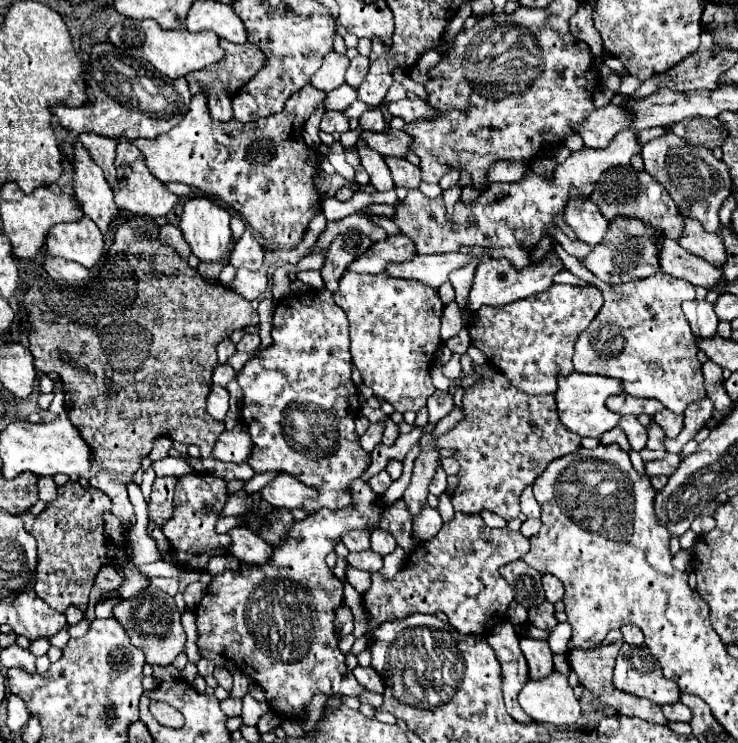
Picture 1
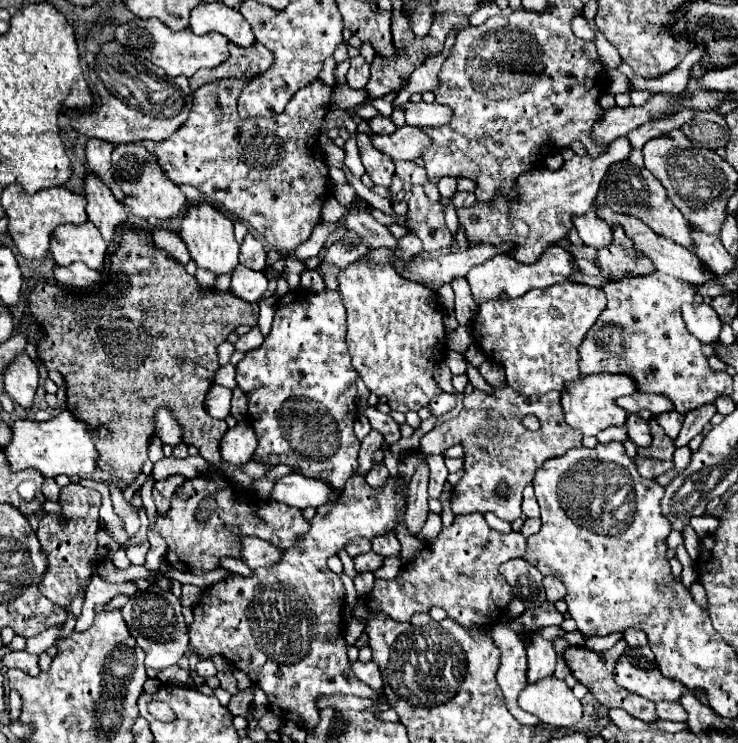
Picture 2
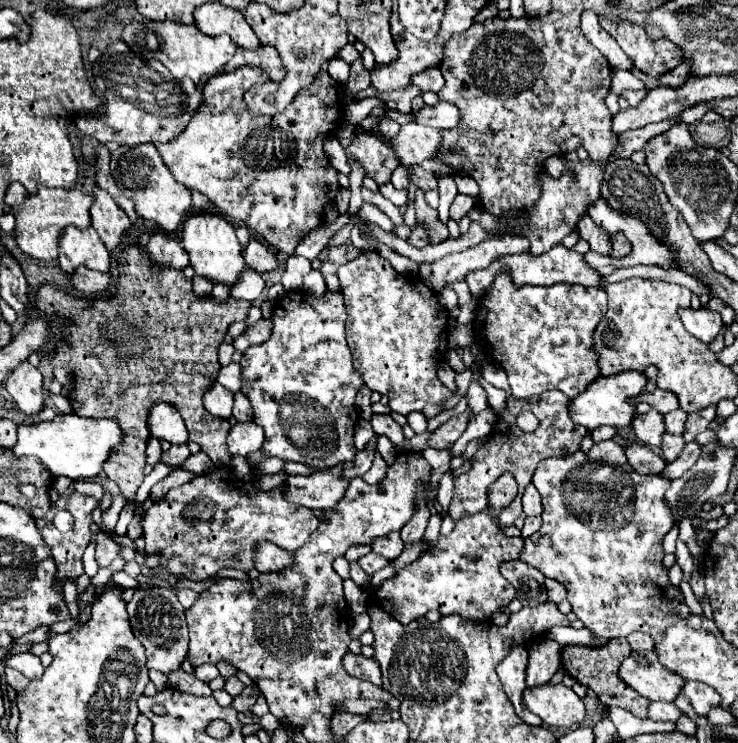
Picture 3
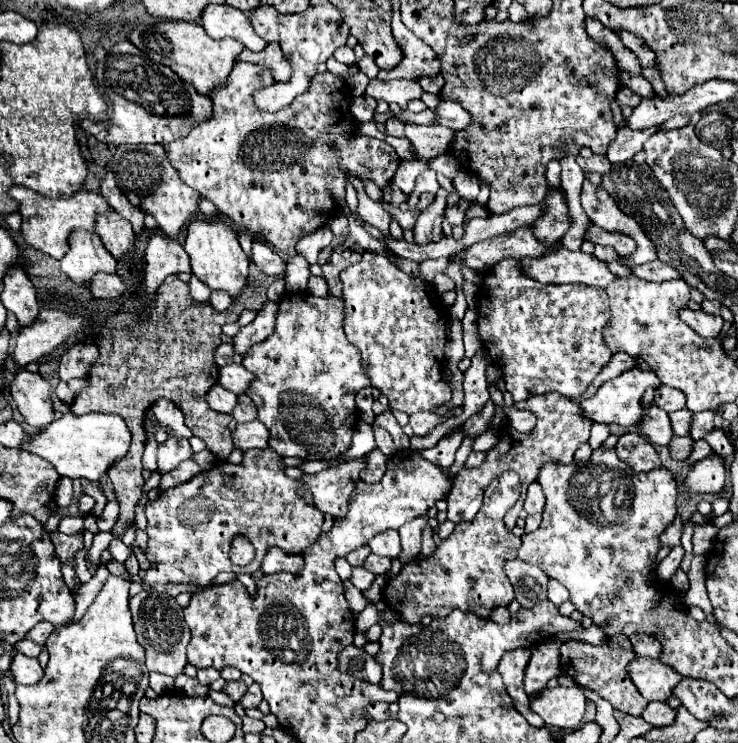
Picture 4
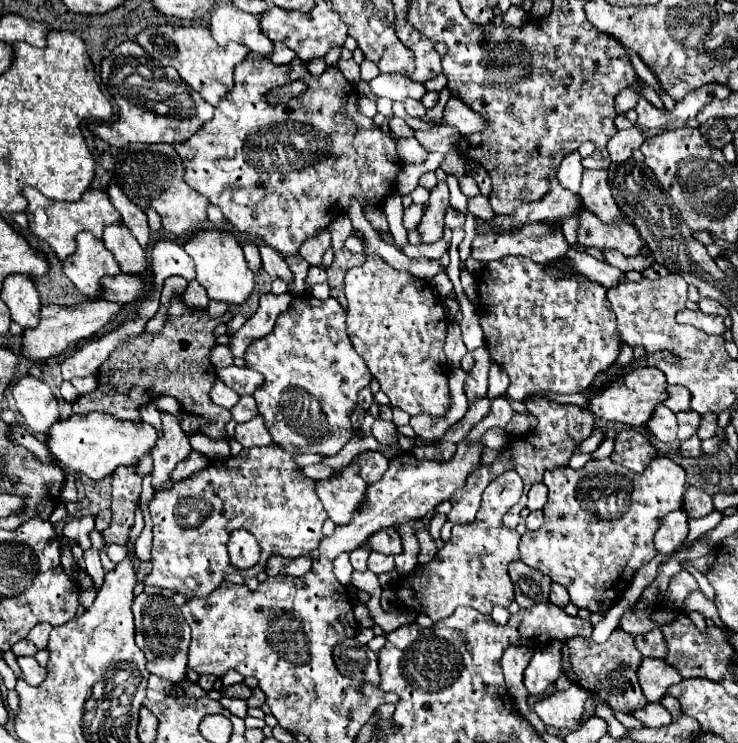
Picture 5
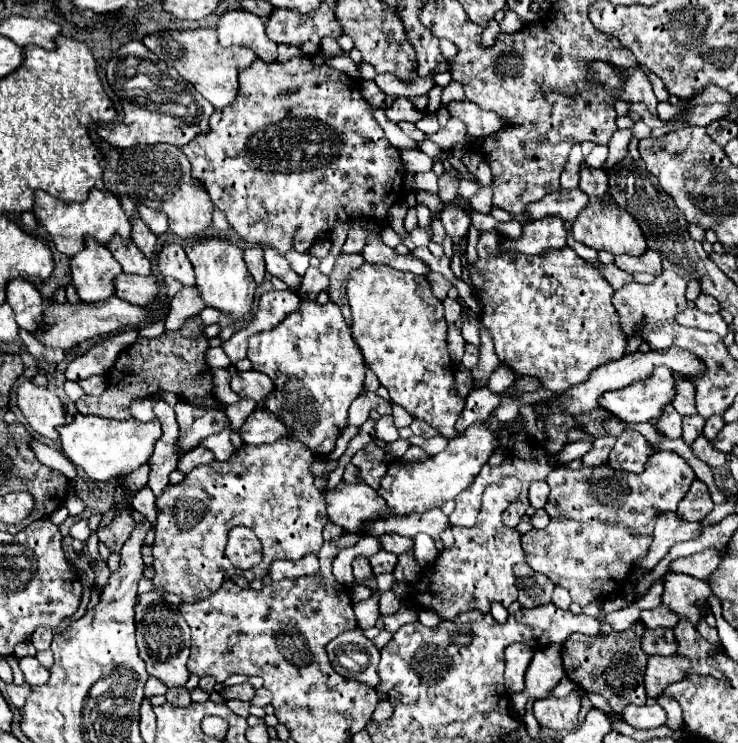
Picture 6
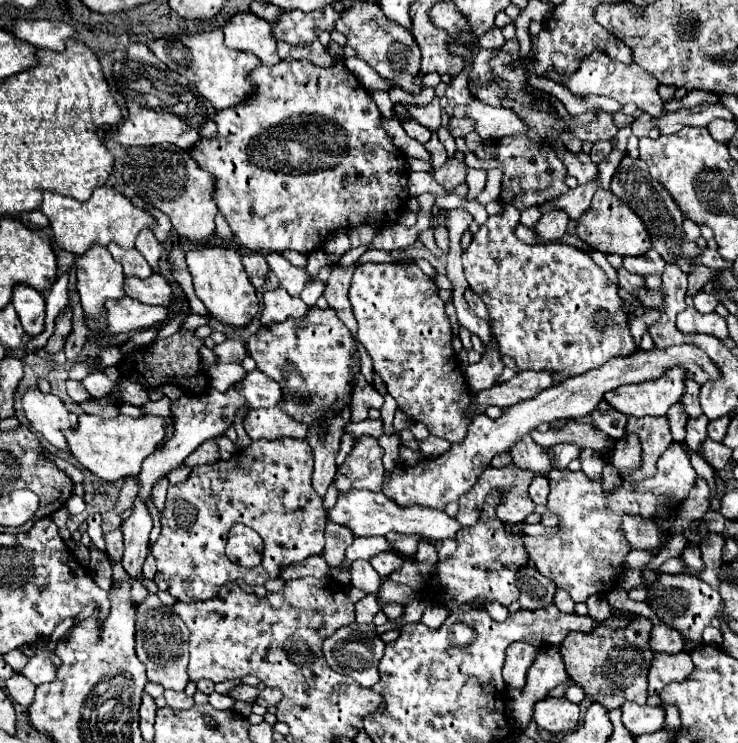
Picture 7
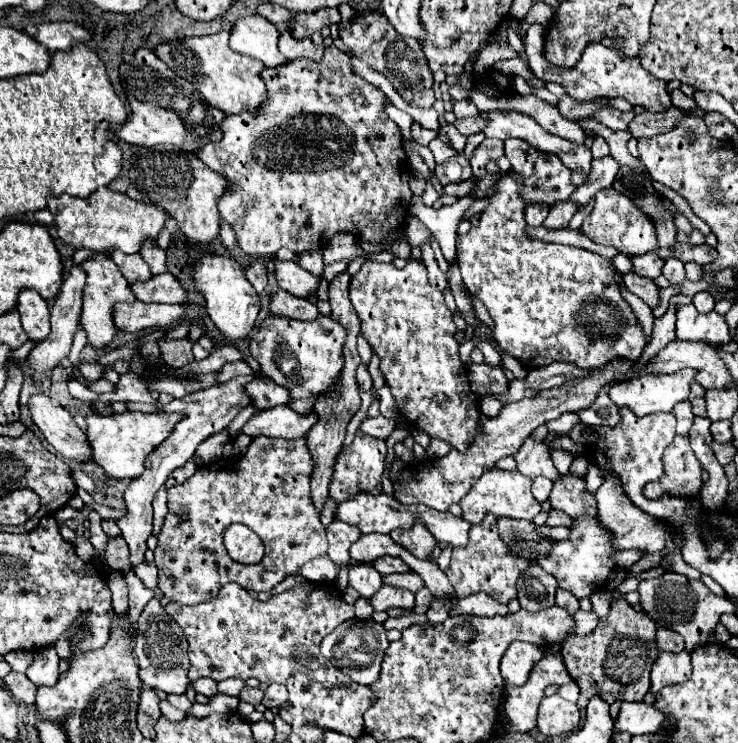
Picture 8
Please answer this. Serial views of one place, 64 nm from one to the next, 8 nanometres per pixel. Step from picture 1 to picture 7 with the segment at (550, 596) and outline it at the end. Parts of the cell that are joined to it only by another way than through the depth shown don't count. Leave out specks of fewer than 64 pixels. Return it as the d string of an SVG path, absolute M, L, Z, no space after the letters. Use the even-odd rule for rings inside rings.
M560 588L556 590L554 604L556 604L556 606L562 610L562 612L570 612L570 614L574 612L574 606L576 606L576 604L574 604L574 600L570 598L570 594L568 594L566 590L560 590Z

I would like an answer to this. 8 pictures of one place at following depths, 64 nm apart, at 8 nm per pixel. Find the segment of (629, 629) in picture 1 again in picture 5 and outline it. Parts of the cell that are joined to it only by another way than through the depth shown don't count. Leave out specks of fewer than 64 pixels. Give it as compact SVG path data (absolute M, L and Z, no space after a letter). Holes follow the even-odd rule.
M654 628L652 632L646 632L646 634L638 634L636 648L640 650L642 656L650 656L650 658L664 658L664 652L668 652L664 644L664 634L660 628Z

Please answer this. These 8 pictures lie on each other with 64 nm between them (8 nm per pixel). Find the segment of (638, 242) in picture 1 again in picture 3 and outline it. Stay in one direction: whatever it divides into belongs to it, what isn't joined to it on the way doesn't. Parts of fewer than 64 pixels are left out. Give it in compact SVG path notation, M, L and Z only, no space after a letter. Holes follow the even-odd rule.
M620 234L612 236L612 256L614 258L626 256L626 254L630 254L630 250L632 250L632 244L628 244L626 236L620 236Z

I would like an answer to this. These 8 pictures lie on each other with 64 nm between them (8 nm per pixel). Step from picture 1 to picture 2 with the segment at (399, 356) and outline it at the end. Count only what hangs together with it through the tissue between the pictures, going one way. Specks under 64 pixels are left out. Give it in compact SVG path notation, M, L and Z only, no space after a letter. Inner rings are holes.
M358 260L340 272L338 276L340 294L348 312L348 332L346 342L352 356L352 366L368 386L380 398L388 400L388 406L396 412L410 412L428 406L432 398L442 394L442 388L434 380L432 372L436 360L446 350L446 328L444 328L444 308L436 302L436 294L424 284L416 284L412 280L404 280L392 264L384 264L384 268L376 268L376 264L368 264Z

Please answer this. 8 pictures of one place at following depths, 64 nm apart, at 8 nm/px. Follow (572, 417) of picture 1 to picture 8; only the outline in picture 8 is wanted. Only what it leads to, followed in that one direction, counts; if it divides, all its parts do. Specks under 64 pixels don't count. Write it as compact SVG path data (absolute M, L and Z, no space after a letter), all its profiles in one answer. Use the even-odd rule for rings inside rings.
M684 368L676 374L656 374L656 376L640 376L628 382L620 382L608 390L610 398L616 402L616 406L626 406L630 408L636 416L646 416L654 412L672 412L672 408L678 402L688 400L690 384L694 382L694 368Z

